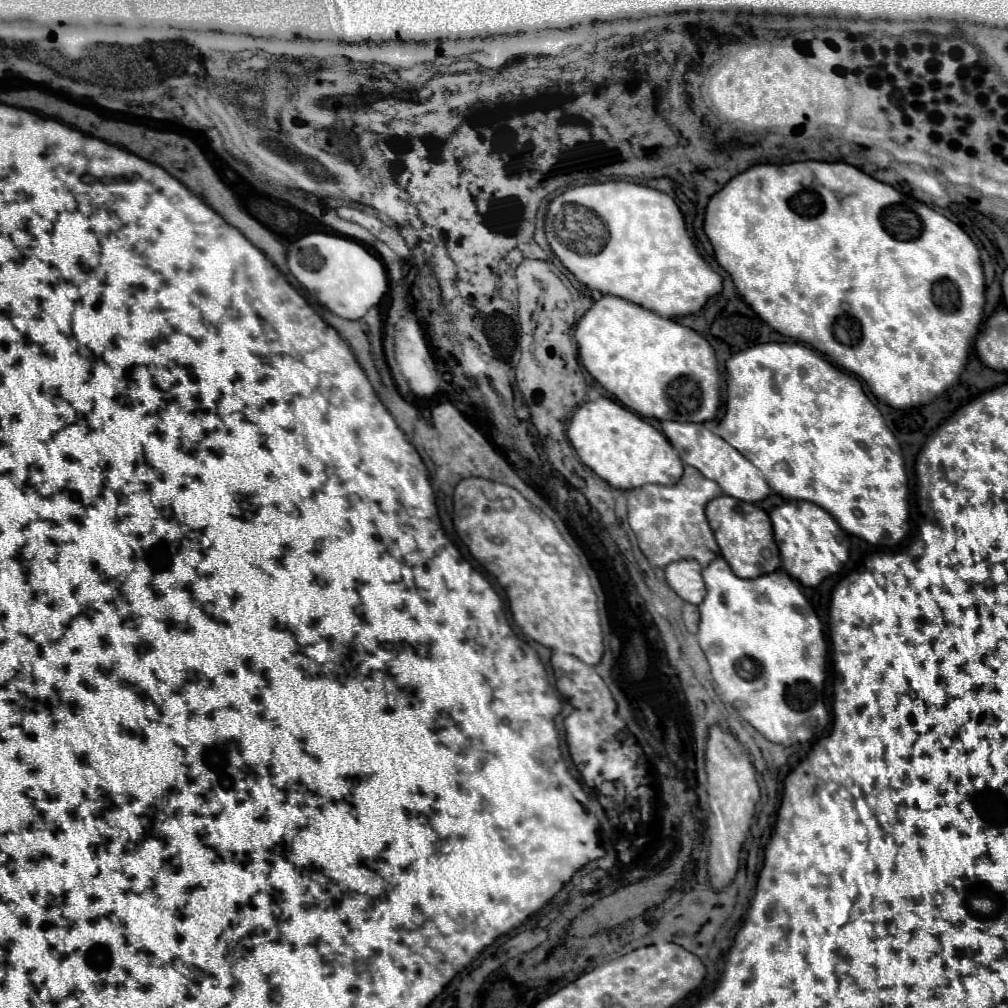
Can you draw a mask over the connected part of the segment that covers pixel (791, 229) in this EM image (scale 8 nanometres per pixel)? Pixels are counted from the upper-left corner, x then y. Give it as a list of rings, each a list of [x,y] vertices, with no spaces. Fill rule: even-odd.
[[[793,162],[783,166],[759,164],[737,174],[723,190],[719,190],[705,212],[705,234],[713,244],[715,258],[723,270],[733,278],[735,288],[755,314],[773,330],[799,342],[811,344],[817,352],[827,354],[833,364],[863,378],[873,396],[891,408],[915,408],[933,402],[941,392],[953,386],[967,364],[969,350],[985,318],[985,276],[979,260],[979,250],[973,240],[943,214],[925,206],[923,202],[903,196],[893,186],[883,184],[859,168],[845,162]]]

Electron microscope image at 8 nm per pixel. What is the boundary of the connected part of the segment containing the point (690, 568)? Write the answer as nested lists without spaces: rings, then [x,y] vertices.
[[[679,560],[665,568],[665,578],[679,598],[691,604],[701,604],[705,598],[705,584],[701,578],[701,566],[695,560]]]

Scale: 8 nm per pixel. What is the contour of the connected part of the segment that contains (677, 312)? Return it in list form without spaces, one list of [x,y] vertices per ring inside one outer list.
[[[605,182],[575,186],[553,198],[545,218],[545,234],[563,266],[591,290],[611,294],[657,312],[663,318],[677,318],[699,312],[711,296],[723,290],[723,278],[699,256],[691,242],[681,210],[665,192],[633,182]]]

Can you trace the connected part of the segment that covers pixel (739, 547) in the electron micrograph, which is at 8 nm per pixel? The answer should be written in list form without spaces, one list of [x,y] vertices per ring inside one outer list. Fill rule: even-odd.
[[[717,496],[707,504],[707,520],[715,532],[721,556],[729,562],[731,570],[741,578],[757,578],[779,570],[781,558],[773,540],[773,526],[769,516],[755,504],[737,500],[733,496]]]

